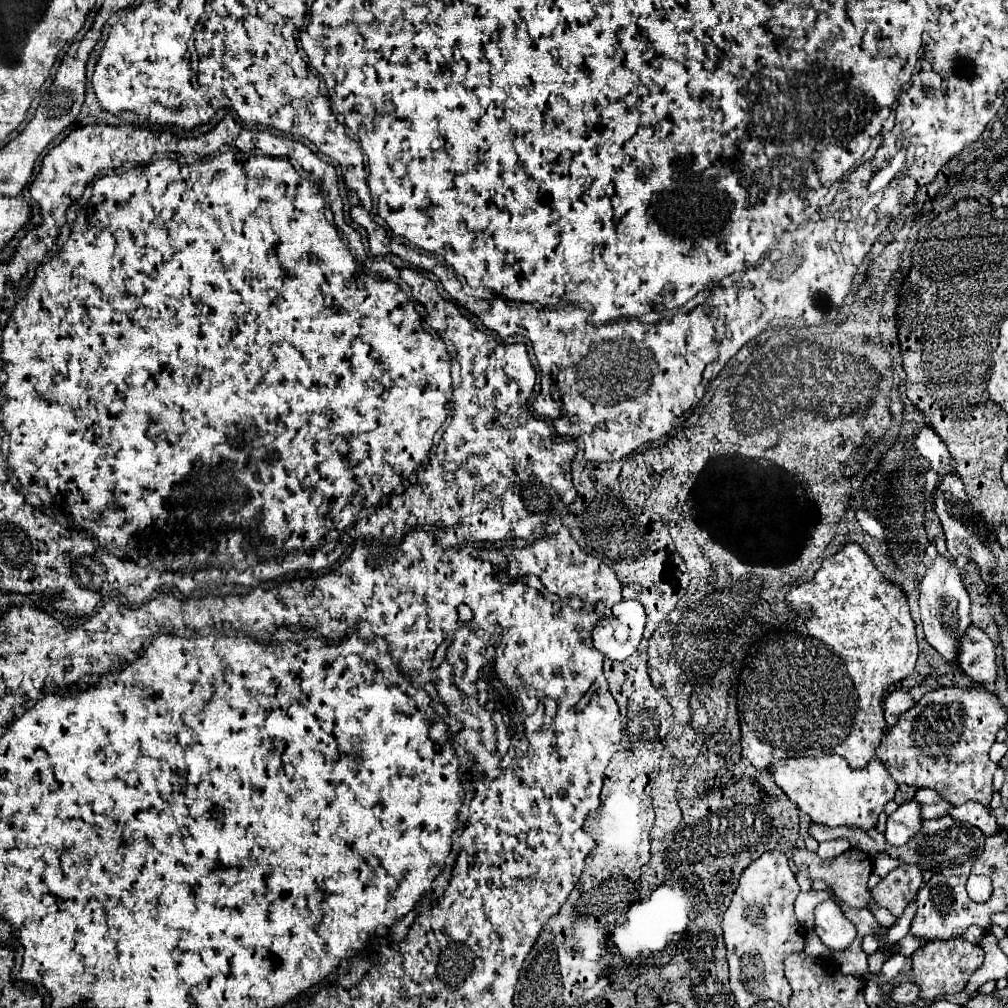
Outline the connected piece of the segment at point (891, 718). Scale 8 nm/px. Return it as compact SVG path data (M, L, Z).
M894 690L886 696L884 700L884 716L888 726L894 726L900 718L900 714L904 714L906 710L910 710L914 706L912 696L906 690Z

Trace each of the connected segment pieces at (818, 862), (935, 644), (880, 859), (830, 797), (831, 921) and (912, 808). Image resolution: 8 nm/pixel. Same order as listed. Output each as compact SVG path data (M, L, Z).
M796 846L794 852L792 852L792 858L794 858L794 864L796 864L796 868L800 872L808 872L812 880L824 880L824 882L828 882L832 886L834 896L840 898L844 904L848 904L852 908L866 908L868 902L872 900L870 890L866 886L868 876L872 874L872 864L864 856L862 850L850 848L850 850L846 850L844 854L832 858L832 860L822 860L816 852L808 852L804 846Z
M940 556L928 566L926 574L920 580L920 618L924 626L924 636L928 644L942 654L942 658L950 664L956 666L956 638L964 634L964 630L972 624L970 620L970 600L968 592L960 580L958 570L948 562L948 558Z
M876 854L872 858L872 864L874 864L874 874L878 874L880 878L884 878L888 872L892 872L894 868L900 866L900 860L890 858L888 854Z
M822 756L822 758L786 758L786 760L774 760L770 766L772 778L778 788L794 802L798 808L810 816L812 822L824 824L824 826L858 826L862 830L870 830L876 826L876 820L884 806L894 800L898 784L892 782L892 776L884 768L884 764L876 758L868 762L864 770L852 770L842 756Z
M830 898L816 906L814 926L810 928L830 950L844 950L856 938L856 928L848 922L840 906Z
M906 802L902 804L896 812L892 812L888 816L886 822L886 840L892 846L902 846L904 842L908 842L912 838L912 834L916 834L916 830L920 828L920 804L918 802Z

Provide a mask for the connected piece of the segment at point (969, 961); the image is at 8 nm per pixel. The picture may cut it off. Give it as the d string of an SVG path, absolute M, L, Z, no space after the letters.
M966 940L960 942L932 942L922 944L912 954L912 982L920 988L922 1000L936 1000L940 996L962 992L970 976L982 966L984 950L978 944L970 944Z

